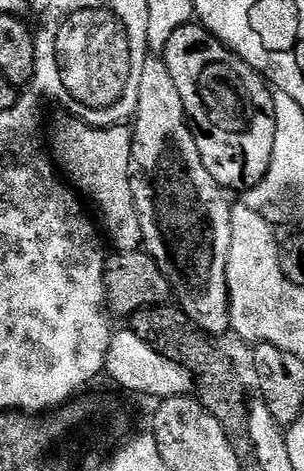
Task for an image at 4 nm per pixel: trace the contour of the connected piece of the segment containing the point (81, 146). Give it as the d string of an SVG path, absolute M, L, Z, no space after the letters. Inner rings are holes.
M58 115L62 116L56 117L54 125L50 128L49 151L52 153L53 163L60 169L61 175L63 172L71 180L69 183L87 201L90 199L99 208L97 219L100 221L105 239L109 243L111 240L118 252L139 251L143 247L141 224L132 198L130 181L133 131L126 124L116 124L112 128L97 128L77 120L72 115Z

